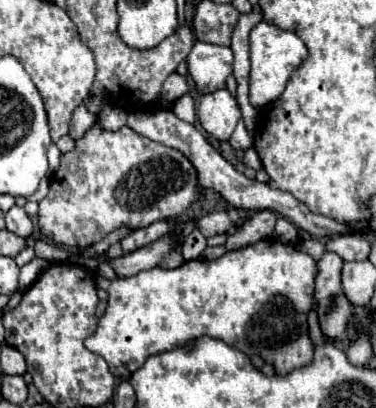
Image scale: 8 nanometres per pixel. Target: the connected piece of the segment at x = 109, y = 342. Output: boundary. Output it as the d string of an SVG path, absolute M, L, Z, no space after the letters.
M264 239L254 245L226 251L214 261L196 259L186 261L176 269L148 269L132 277L106 281L102 285L108 291L108 307L98 321L96 331L84 341L84 345L106 359L112 375L128 379L150 355L184 345L190 339L208 335L222 339L224 343L244 351L246 355L260 355L266 363L276 367L278 375L304 367L312 361L312 341L308 337L308 313L312 307L316 261L300 253L294 245L284 245L276 239Z

